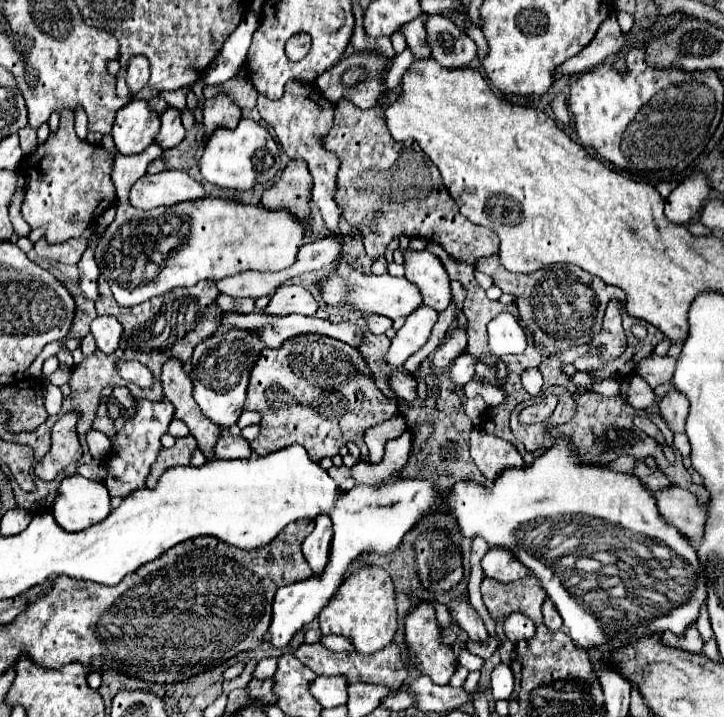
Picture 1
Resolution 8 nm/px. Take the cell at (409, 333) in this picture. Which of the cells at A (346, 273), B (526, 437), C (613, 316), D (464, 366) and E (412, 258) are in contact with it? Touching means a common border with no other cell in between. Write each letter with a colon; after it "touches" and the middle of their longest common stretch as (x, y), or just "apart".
A: touches (414, 310)
B: apart
C: apart
D: apart
E: touches (430, 307)

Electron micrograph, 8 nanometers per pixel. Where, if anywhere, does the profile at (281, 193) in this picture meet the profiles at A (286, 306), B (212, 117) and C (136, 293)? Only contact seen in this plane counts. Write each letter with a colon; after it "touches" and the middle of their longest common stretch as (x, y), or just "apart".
A: apart
B: apart
C: touches (281, 208)

